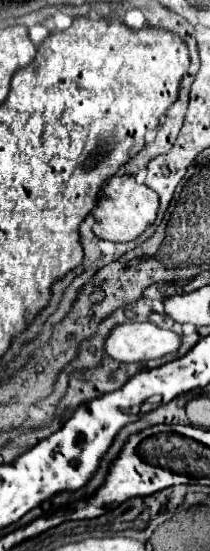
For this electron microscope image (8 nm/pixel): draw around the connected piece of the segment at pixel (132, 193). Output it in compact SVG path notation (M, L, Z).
M114 174L110 176L110 180L106 180L106 184L98 194L96 208L92 210L94 216L92 232L102 240L130 242L138 238L154 222L156 210L158 210L158 194L152 188L138 184L132 174L124 174L124 176Z

